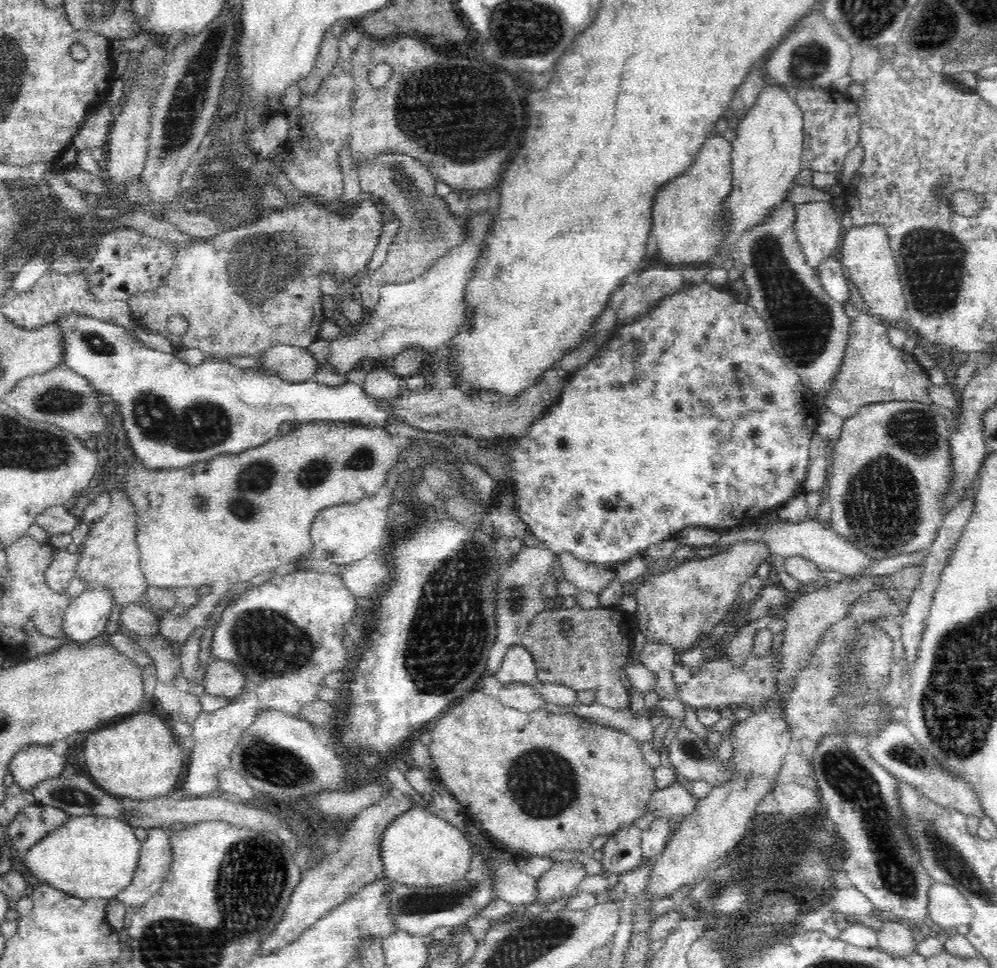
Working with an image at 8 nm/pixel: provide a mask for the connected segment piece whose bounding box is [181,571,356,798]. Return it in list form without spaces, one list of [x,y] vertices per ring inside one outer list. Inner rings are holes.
[[[315,571],[305,572],[292,572],[292,574],[284,574],[284,576],[276,576],[264,584],[254,586],[250,590],[246,590],[244,594],[240,594],[231,600],[231,603],[222,611],[220,618],[217,622],[217,626],[214,630],[214,638],[212,640],[211,652],[212,656],[216,659],[230,660],[238,667],[244,669],[246,673],[246,688],[240,693],[240,696],[236,702],[232,702],[228,706],[216,710],[215,712],[202,712],[196,720],[191,724],[193,728],[194,746],[189,756],[188,768],[186,772],[186,780],[181,788],[183,798],[194,798],[215,795],[217,789],[217,780],[215,777],[216,771],[220,767],[229,767],[229,752],[235,745],[235,742],[239,739],[239,734],[251,723],[251,720],[255,717],[255,714],[260,710],[278,710],[279,712],[292,715],[294,717],[301,718],[302,709],[310,704],[310,702],[316,701],[318,698],[324,698],[325,688],[320,688],[320,678],[328,672],[334,672],[334,670],[340,670],[340,666],[344,666],[347,661],[347,650],[344,650],[344,645],[340,642],[340,636],[344,636],[346,633],[345,624],[352,622],[352,618],[355,612],[356,599],[350,593],[347,586],[342,583],[340,576],[336,574],[323,574]]]

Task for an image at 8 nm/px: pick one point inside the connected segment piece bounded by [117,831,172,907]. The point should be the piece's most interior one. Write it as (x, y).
(154, 858)

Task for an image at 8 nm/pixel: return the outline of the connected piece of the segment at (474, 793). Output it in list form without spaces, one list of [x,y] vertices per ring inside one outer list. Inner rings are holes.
[[[482,690],[466,695],[460,702],[452,704],[444,716],[440,716],[430,727],[432,742],[427,748],[432,758],[431,770],[436,774],[440,784],[462,806],[462,812],[467,818],[476,818],[482,823],[486,834],[492,835],[494,839],[498,839],[509,848],[526,850],[529,854],[546,857],[554,850],[582,852],[591,846],[595,836],[604,833],[610,836],[619,826],[632,825],[645,814],[644,805],[656,790],[654,772],[645,766],[637,741],[629,734],[624,734],[609,726],[594,724],[578,715],[560,715],[550,713],[548,710],[524,713],[505,706],[497,696],[486,695],[482,693]]]

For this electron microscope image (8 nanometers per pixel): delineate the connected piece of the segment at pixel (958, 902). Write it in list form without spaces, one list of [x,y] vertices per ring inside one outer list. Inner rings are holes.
[[[934,881],[929,888],[927,912],[933,920],[933,930],[954,932],[960,925],[968,925],[973,908],[965,896],[948,883]]]

